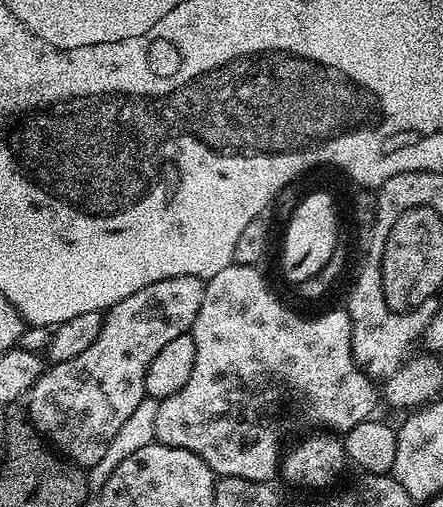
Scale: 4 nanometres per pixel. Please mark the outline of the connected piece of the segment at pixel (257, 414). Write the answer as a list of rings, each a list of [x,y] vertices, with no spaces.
[[[233,262],[206,281],[202,306],[198,306],[198,318],[194,318],[190,333],[194,338],[194,371],[178,394],[159,401],[154,434],[159,443],[198,454],[217,477],[272,482],[282,468],[284,407],[291,400],[300,404],[305,418],[317,424],[317,429],[343,434],[375,413],[372,411],[382,404],[382,392],[377,381],[356,365],[347,311],[324,312],[307,320],[291,312],[272,293],[260,270],[251,264]]]

